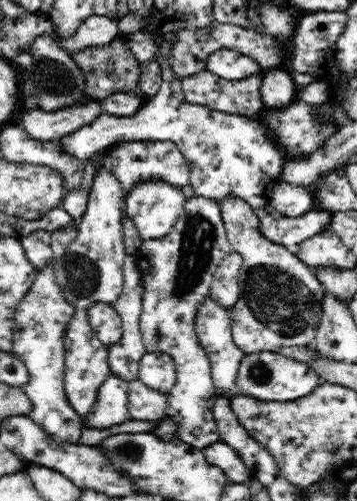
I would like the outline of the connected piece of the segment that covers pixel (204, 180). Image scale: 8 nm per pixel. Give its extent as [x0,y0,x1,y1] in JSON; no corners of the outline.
[61,36,286,209]

